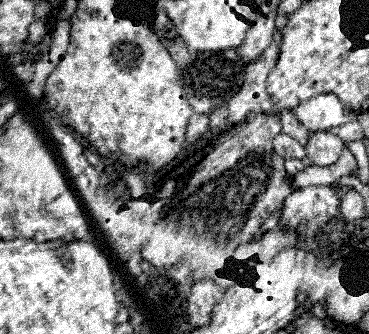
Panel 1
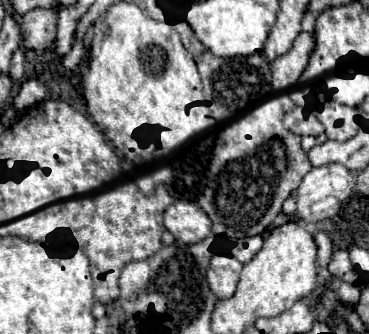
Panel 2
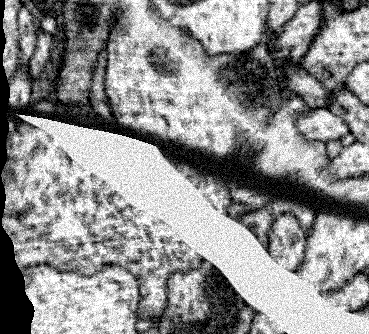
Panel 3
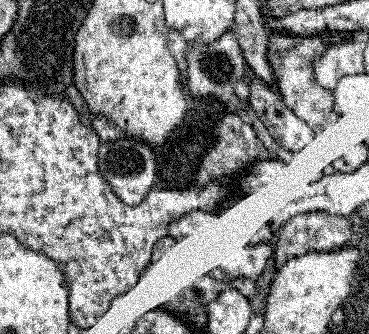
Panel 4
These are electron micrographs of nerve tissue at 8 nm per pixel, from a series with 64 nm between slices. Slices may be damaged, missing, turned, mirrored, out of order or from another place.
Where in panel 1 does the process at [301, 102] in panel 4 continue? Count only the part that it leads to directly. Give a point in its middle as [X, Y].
[325, 149]

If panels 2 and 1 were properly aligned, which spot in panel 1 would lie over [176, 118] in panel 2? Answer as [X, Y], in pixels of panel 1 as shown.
[144, 103]

